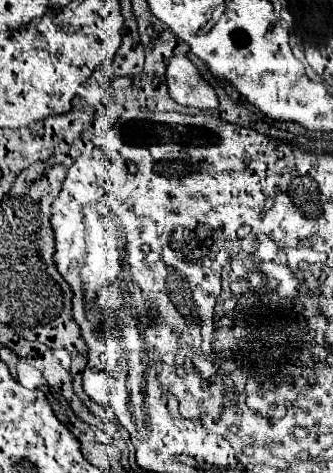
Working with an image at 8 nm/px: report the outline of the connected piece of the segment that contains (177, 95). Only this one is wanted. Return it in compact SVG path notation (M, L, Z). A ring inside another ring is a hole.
M181 53L169 59L167 87L169 95L181 105L199 109L217 109L219 105L215 89L209 85L209 81L201 77L199 69Z

